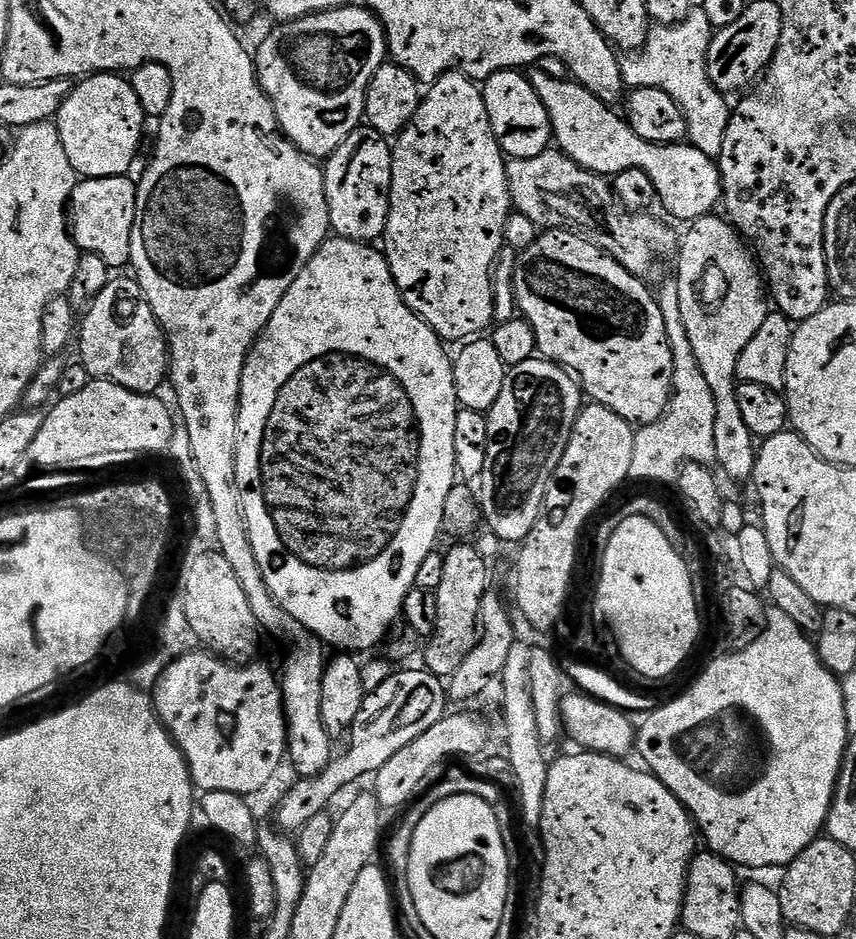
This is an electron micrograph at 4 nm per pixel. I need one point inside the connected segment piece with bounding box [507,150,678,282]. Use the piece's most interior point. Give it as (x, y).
(554, 192)

